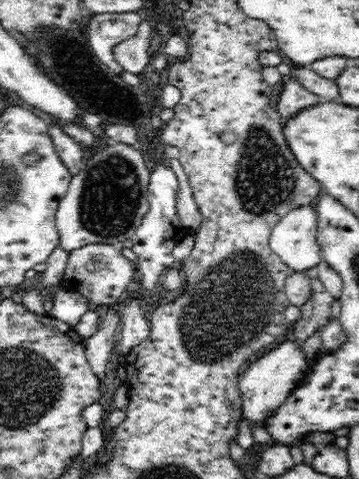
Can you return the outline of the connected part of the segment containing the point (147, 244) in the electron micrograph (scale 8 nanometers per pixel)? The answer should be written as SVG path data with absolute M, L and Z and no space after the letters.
M158 164L150 170L150 179L147 187L147 198L149 199L148 211L144 214L141 224L134 232L132 250L137 254L135 268L142 274L140 289L136 295L142 299L146 291L152 290L161 281L160 278L168 269L177 265L172 252L177 243L184 236L192 234L176 215L176 195L178 195L178 179L172 168L166 164Z

